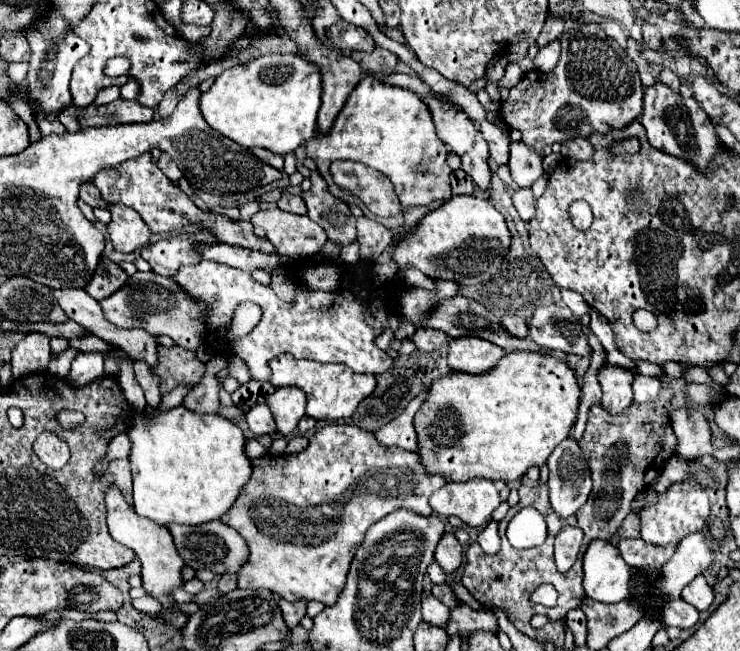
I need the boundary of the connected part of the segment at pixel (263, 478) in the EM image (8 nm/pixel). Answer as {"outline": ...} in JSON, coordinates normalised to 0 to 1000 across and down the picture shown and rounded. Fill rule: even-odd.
{"outline":[[[454,650],[430,659],[430,662],[424,665],[424,671],[416,674],[416,687],[414,687],[411,693],[405,693],[405,696],[397,696],[397,699],[376,699],[376,702],[370,702],[370,699],[357,699],[357,702],[349,702],[349,705],[338,705],[338,711],[341,711],[341,730],[338,730],[335,742],[332,742],[330,751],[324,754],[324,760],[322,760],[319,773],[314,776],[314,782],[311,782],[303,794],[297,794],[300,803],[316,810],[316,813],[330,825],[335,843],[338,843],[338,853],[335,853],[330,871],[324,871],[324,877],[322,877],[322,902],[332,902],[332,905],[365,905],[368,911],[373,911],[373,914],[378,914],[381,920],[389,920],[389,923],[414,920],[414,923],[435,923],[438,929],[454,926],[457,911],[459,911],[459,905],[462,905],[465,896],[468,896],[468,880],[470,880],[473,862],[476,862],[481,843],[486,840],[495,813],[497,813],[503,803],[514,800],[514,797],[522,794],[524,788],[530,788],[530,785],[535,785],[535,782],[543,782],[543,779],[557,782],[557,785],[565,785],[565,788],[570,788],[570,791],[584,791],[584,779],[578,776],[578,763],[581,763],[589,751],[600,748],[600,742],[605,742],[597,730],[584,730],[584,727],[578,727],[578,724],[573,720],[573,714],[568,711],[568,699],[565,699],[565,696],[546,693],[546,690],[541,690],[541,687],[519,687],[519,684],[514,684],[514,680],[508,677],[505,665],[500,665],[500,662],[492,662],[492,659],[476,656],[476,653],[454,653]]]}

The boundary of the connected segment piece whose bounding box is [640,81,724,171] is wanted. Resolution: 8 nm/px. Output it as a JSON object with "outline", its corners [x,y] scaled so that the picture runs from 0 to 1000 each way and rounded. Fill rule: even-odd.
{"outline":[[[892,124],[870,137],[870,177],[865,189],[870,192],[881,226],[908,241],[924,244],[941,253],[946,263],[954,263],[959,247],[973,235],[973,229],[978,229],[970,204],[965,201],[965,192],[959,189],[957,177],[946,167],[946,161],[938,155],[938,149],[924,152],[919,143],[911,143]]]}

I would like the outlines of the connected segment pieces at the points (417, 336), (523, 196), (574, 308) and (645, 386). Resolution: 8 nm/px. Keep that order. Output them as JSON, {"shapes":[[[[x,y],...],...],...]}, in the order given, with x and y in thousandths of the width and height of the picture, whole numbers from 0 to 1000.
{"shapes":[[[[565,502],[562,512],[554,518],[554,524],[557,524],[568,539],[586,539],[589,533],[605,527],[605,515],[600,515],[597,508],[589,508],[589,505]]],[[[700,290],[695,300],[692,300],[692,309],[695,309],[695,318],[700,321],[703,333],[708,339],[716,339],[722,333],[722,300],[719,300],[719,290]]],[[[759,447],[759,462],[770,472],[770,478],[778,484],[778,487],[786,487],[795,481],[795,465],[789,462],[786,453],[776,450],[776,447]]],[[[859,576],[854,598],[857,598],[857,619],[876,619],[881,613],[886,613],[886,607],[892,604],[892,582],[886,579],[870,579],[870,576]]]]}

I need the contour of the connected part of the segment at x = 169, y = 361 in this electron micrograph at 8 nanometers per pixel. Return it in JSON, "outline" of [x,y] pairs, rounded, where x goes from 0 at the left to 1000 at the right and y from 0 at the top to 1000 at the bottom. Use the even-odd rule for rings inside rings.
{"outline":[[[216,533],[216,564],[211,570],[219,591],[216,601],[224,607],[235,594],[246,588],[262,588],[268,591],[276,576],[276,558],[270,558],[262,545],[262,539],[246,536],[246,533]]]}

